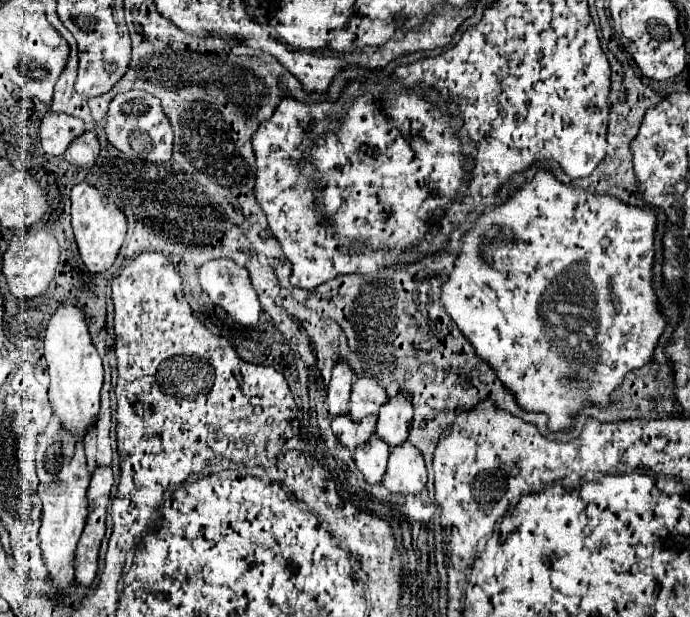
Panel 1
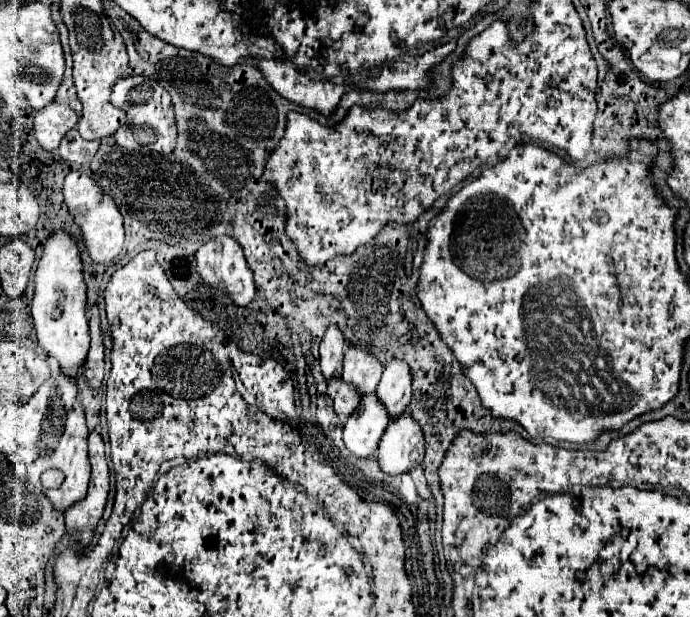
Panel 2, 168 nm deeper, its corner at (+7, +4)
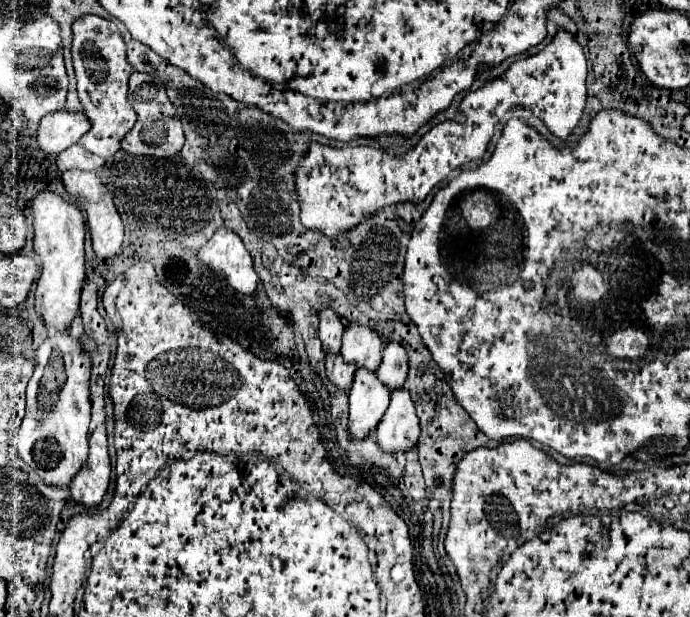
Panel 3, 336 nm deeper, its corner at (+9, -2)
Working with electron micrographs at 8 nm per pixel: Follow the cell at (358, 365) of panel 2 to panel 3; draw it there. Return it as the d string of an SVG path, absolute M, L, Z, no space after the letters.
M352 324L344 330L340 354L344 360L348 360L348 364L376 372L382 360L382 340L372 328Z

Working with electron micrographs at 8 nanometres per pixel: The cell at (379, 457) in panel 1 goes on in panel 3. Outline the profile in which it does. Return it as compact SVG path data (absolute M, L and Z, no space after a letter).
M358 368L348 398L348 436L352 440L364 440L376 430L376 424L380 424L390 404L390 392L388 388L384 388L374 372Z

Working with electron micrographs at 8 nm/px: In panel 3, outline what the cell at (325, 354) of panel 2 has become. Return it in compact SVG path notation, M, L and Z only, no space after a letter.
M322 308L320 312L320 342L326 354L340 352L340 340L344 334L344 324L332 308Z

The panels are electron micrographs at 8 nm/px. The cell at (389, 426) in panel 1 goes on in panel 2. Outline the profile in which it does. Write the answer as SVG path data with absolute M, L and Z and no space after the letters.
M392 360L390 364L386 364L376 394L378 398L382 398L390 416L398 416L402 414L402 410L408 408L412 400L410 384L412 384L412 376L406 362Z

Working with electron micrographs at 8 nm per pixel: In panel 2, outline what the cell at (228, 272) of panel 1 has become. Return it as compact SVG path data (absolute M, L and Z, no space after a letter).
M218 236L208 240L206 244L200 246L196 252L196 264L198 264L198 274L214 288L226 292L234 304L238 306L248 306L256 294L256 286L252 280L252 270L248 268L248 262L244 258L242 246L232 238L232 236Z

